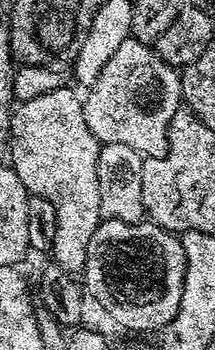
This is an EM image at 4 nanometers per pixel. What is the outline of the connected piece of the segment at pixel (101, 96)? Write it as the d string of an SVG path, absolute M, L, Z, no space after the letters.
M130 36L119 44L115 56L103 64L103 70L95 80L93 86L88 87L84 95L83 105L87 128L97 137L101 144L127 144L127 148L135 148L145 158L162 158L169 151L167 140L167 128L171 116L177 110L182 109L183 99L181 96L181 76L174 67L166 64L158 56L156 49L148 42L140 42Z

